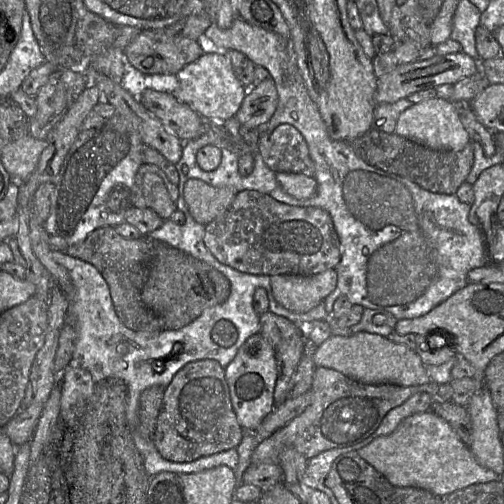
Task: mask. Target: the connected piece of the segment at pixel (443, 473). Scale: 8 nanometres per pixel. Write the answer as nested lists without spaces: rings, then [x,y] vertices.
[[[432,410],[405,418],[391,434],[374,438],[357,453],[392,485],[421,488],[436,495],[500,478],[480,465],[452,426]]]

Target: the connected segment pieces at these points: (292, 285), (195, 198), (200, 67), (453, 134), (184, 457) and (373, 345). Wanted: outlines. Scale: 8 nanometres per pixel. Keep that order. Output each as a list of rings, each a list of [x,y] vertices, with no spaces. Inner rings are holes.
[[[329,269],[313,276],[275,275],[270,278],[274,299],[285,309],[306,313],[316,307],[337,286],[338,275]]]
[[[189,179],[183,196],[193,219],[207,225],[222,214],[234,200],[236,192],[228,187],[213,187],[201,180]]]
[[[203,53],[198,60],[181,69],[177,78],[179,82],[174,96],[210,123],[224,123],[234,118],[247,93],[226,54]]]
[[[438,96],[415,103],[403,111],[397,121],[395,132],[434,150],[458,151],[471,141],[459,118],[456,105]]]
[[[202,359],[182,367],[164,388],[152,441],[164,459],[188,463],[236,448],[245,432],[232,408],[225,368],[216,360]]]
[[[368,332],[351,333],[348,336],[331,335],[315,349],[314,363],[316,367],[334,369],[365,384],[393,383],[414,386],[431,381],[426,373],[426,365],[416,350]]]

